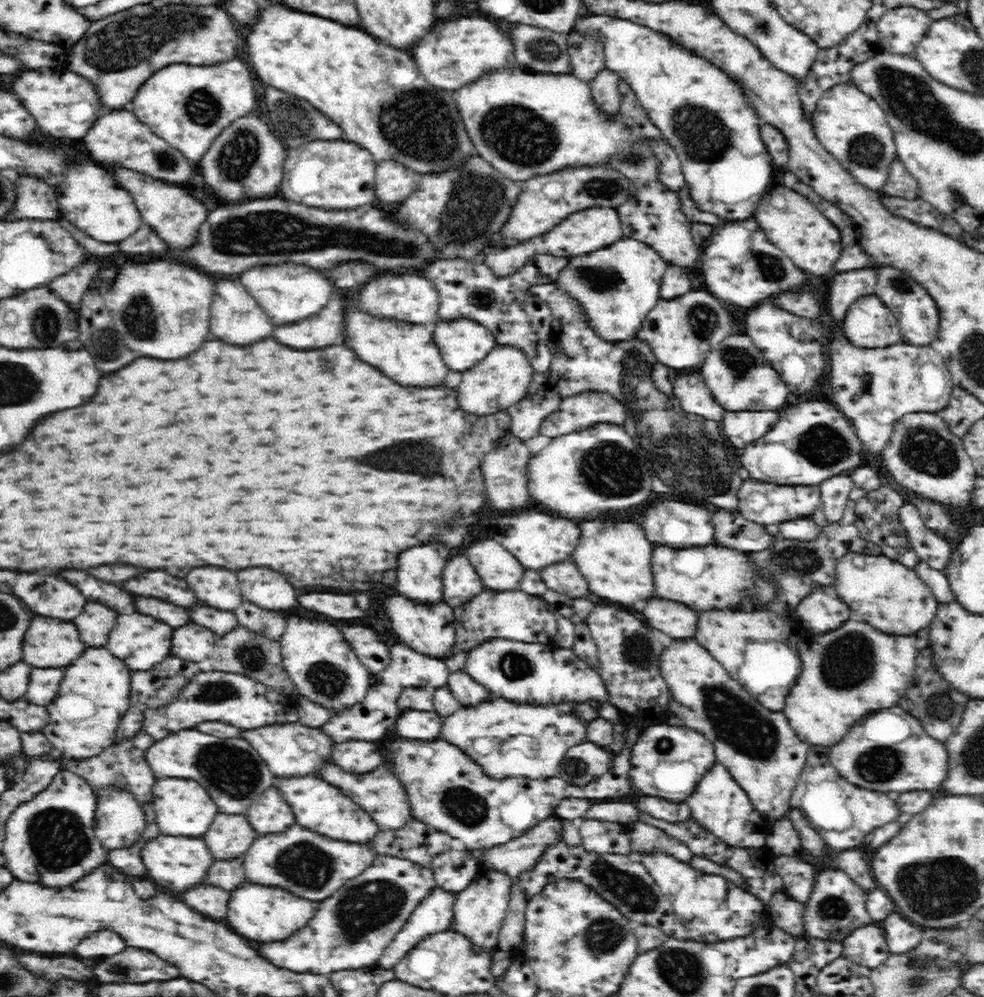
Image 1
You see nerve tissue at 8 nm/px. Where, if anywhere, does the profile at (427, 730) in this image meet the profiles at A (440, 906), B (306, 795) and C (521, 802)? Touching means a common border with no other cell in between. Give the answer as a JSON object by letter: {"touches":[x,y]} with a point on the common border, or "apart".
{"A":"apart","B":"apart","C":{"touches":[418,740]}}

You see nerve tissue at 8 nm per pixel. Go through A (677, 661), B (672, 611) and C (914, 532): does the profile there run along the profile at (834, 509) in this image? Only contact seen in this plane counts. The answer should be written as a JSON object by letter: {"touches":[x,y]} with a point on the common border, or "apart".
{"A":"apart","B":"apart","C":"apart"}

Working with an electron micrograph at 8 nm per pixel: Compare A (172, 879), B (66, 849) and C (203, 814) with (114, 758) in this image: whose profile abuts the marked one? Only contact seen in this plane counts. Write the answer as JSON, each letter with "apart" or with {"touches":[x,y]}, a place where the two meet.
{"A":{"touches":[152,839]},"B":{"touches":[81,777]},"C":{"touches":[155,808]}}

